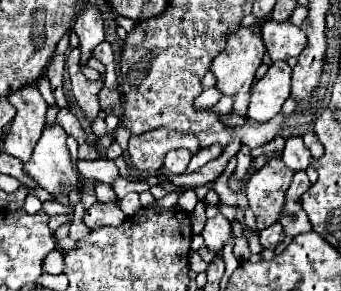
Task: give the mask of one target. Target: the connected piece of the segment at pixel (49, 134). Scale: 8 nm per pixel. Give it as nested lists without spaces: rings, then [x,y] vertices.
[[[58,123],[46,125],[32,153],[32,159],[24,165],[24,171],[52,197],[58,197],[62,193],[68,195],[72,187],[82,189],[84,185],[78,177],[78,169],[72,167],[66,137],[66,131]]]

